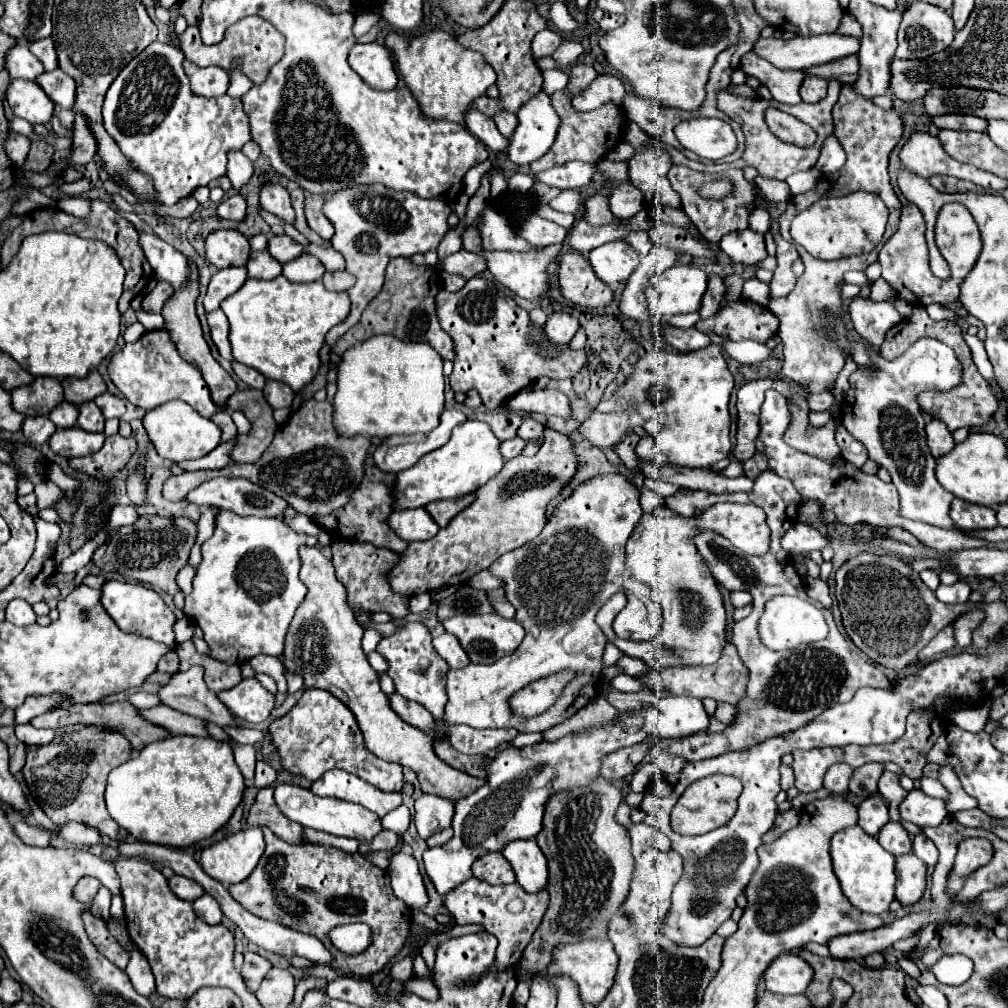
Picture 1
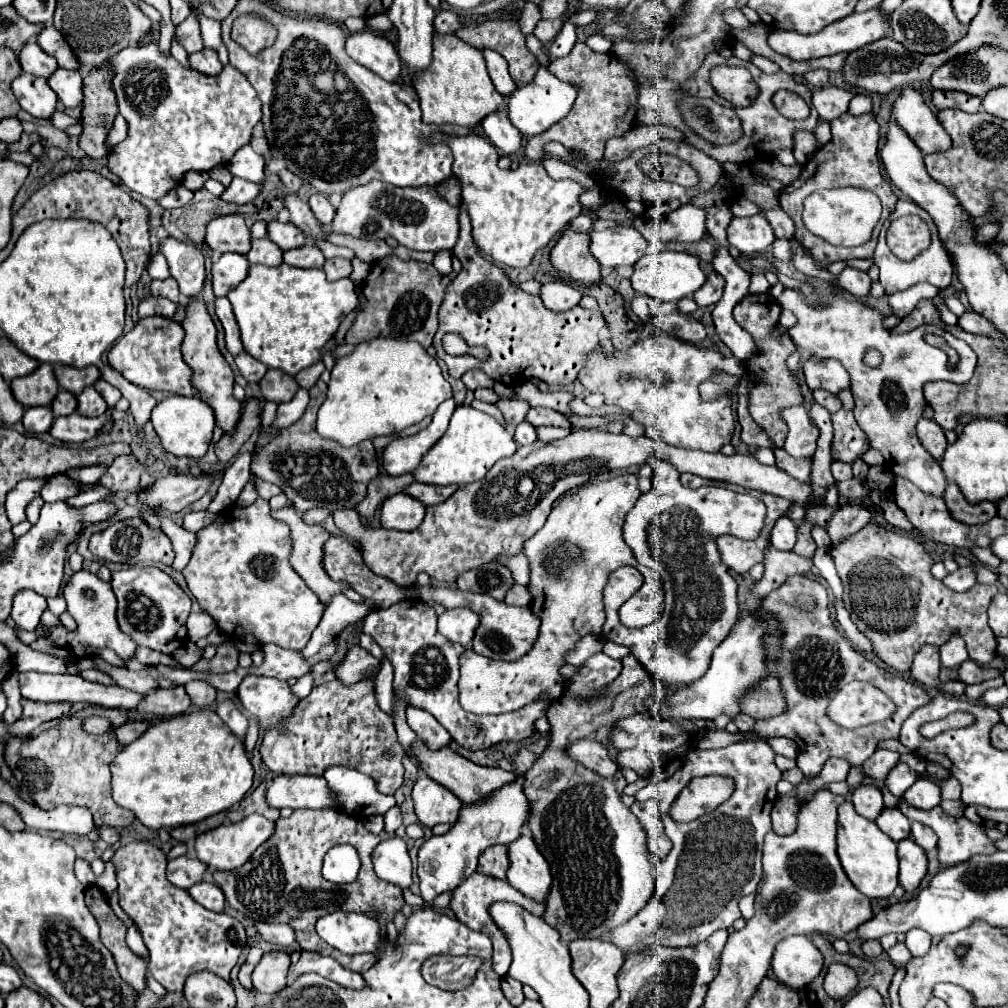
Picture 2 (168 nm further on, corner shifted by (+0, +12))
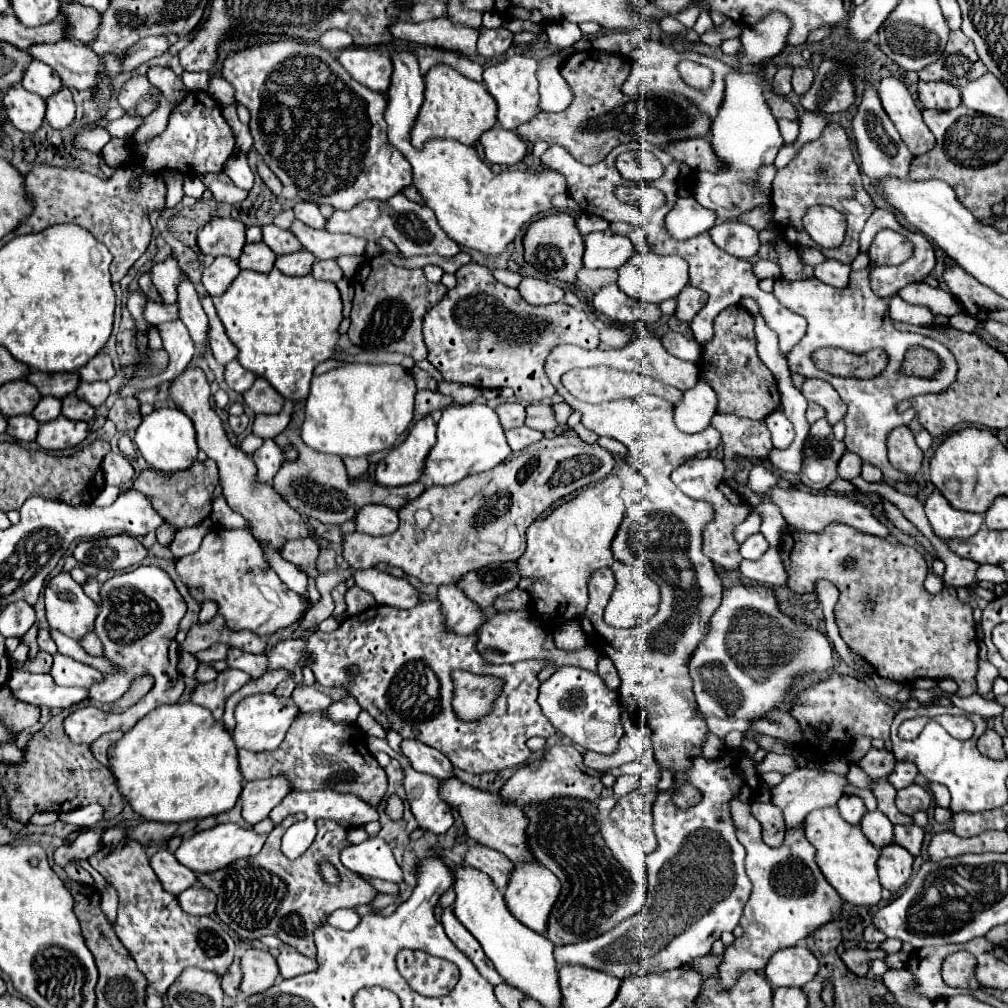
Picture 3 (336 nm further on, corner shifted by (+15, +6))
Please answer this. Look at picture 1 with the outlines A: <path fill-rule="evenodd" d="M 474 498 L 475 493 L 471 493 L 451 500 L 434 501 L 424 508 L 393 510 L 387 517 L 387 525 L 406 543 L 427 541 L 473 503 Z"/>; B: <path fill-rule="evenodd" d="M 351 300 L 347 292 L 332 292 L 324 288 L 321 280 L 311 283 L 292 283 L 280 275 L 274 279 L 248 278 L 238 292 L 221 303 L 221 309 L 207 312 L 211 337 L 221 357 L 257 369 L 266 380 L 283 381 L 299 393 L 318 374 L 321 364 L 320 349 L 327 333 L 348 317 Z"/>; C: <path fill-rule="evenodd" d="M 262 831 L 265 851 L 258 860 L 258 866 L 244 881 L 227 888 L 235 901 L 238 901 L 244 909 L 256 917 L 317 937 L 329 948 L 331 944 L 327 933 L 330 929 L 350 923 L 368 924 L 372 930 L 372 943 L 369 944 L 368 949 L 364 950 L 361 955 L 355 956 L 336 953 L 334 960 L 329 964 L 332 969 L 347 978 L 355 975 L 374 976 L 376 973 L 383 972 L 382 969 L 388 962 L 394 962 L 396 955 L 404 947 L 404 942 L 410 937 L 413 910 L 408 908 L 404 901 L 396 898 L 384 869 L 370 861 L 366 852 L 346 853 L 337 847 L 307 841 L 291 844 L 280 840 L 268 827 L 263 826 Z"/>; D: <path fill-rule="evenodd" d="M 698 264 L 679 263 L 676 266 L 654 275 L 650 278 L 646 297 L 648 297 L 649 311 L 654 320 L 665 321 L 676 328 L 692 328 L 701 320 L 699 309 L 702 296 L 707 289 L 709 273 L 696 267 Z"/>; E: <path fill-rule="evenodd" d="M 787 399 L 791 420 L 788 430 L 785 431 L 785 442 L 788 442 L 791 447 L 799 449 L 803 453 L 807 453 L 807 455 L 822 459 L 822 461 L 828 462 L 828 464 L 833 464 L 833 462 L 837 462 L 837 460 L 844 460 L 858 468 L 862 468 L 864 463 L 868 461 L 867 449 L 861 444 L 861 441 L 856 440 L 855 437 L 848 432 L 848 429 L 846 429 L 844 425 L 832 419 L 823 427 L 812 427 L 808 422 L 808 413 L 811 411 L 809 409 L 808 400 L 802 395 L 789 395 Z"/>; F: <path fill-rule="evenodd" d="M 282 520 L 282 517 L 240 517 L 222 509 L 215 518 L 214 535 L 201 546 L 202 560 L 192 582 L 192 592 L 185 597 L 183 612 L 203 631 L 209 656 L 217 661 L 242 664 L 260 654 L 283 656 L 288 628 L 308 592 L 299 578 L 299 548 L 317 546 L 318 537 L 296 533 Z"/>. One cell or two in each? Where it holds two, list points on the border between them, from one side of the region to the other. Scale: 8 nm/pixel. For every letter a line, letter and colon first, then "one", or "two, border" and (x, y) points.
A: two, border (422, 508), (431, 518), (441, 527)
B: two, border (222, 309), (229, 326), (228, 339), (234, 359)
C: one
D: two, border (698, 312), (672, 314), (665, 321)
E: two, border (838, 423), (834, 429), (834, 440), (839, 446), (841, 459)
F: one

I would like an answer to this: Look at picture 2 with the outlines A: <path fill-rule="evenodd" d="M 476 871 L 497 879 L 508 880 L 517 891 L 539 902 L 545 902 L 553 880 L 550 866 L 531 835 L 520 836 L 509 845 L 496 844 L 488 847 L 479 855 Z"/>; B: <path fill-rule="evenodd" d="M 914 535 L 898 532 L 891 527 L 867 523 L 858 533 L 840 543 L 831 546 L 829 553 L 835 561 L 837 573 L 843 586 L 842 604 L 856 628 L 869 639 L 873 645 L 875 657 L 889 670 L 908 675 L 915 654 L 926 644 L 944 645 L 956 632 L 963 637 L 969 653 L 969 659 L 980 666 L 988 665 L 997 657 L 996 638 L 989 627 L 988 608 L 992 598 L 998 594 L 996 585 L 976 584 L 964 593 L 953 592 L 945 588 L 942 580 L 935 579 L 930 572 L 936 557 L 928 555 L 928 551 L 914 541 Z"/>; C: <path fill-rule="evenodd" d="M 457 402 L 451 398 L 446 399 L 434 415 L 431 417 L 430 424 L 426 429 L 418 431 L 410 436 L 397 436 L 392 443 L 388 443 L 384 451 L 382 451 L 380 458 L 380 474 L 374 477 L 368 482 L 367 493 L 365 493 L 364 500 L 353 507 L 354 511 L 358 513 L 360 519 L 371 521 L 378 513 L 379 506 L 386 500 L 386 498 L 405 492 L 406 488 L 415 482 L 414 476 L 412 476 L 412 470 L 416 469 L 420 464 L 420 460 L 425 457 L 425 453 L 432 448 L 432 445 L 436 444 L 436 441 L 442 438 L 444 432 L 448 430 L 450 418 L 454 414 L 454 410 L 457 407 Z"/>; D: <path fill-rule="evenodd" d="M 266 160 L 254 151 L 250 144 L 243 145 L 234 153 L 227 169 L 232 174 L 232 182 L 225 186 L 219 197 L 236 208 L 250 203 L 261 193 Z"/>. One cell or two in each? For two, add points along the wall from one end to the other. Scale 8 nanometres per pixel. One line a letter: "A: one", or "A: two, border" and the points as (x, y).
A: two, border (507, 845), (508, 862), (507, 879)
B: one
C: two, border (381, 471), (392, 475), (403, 472), (411, 474)
D: two, border (233, 177), (245, 178), (260, 184)

